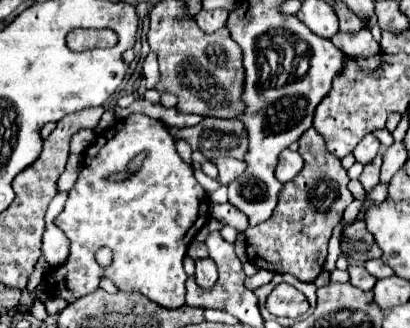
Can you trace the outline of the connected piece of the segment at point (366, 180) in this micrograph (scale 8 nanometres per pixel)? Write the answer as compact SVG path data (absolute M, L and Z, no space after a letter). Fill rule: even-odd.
M378 154L370 164L364 166L364 172L360 176L360 182L364 190L372 190L380 182L380 166L382 166L382 156Z

